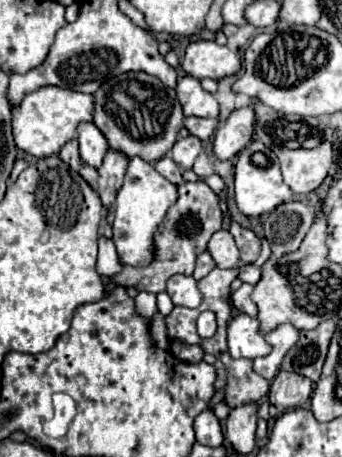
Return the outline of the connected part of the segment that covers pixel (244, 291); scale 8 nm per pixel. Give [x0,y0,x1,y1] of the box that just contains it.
[232,284,258,318]

